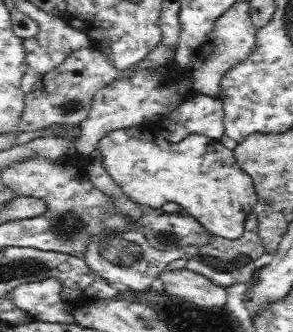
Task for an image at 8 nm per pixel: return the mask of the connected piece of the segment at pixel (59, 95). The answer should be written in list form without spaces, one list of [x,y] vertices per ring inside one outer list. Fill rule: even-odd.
[[[94,46],[71,53],[62,65],[43,75],[27,71],[20,84],[25,93],[25,107],[17,132],[27,133],[51,127],[55,123],[79,126],[90,113],[95,92],[104,85],[113,83],[120,75],[120,71],[115,70],[115,66]]]

